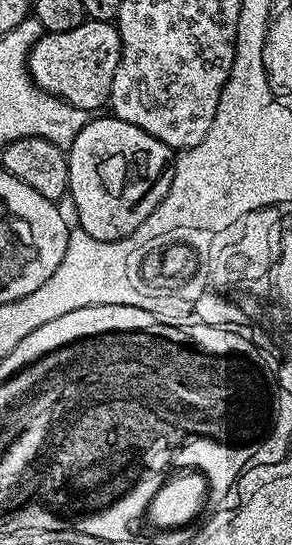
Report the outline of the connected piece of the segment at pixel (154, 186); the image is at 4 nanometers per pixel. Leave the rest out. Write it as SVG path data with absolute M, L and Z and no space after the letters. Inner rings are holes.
M95 116L87 121L85 128L77 132L73 144L66 151L69 168L69 202L75 205L75 214L79 217L78 229L89 232L93 240L121 240L129 236L161 204L161 200L169 192L171 172L173 169L173 151L161 140L149 136L141 128L129 124L125 120L108 116Z

